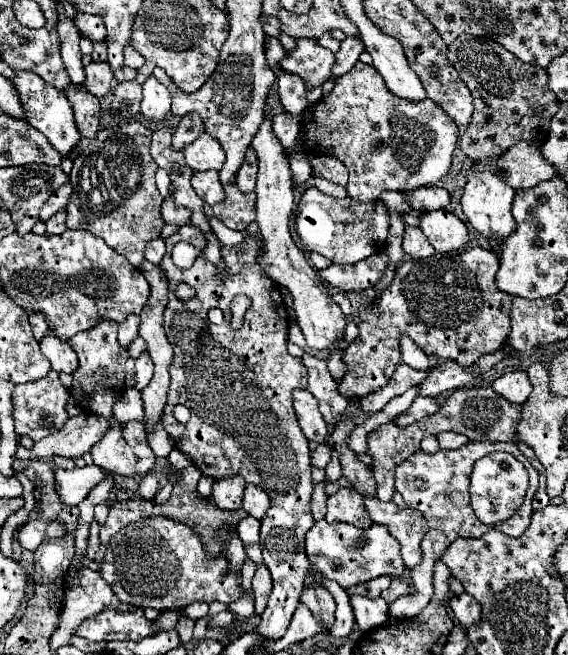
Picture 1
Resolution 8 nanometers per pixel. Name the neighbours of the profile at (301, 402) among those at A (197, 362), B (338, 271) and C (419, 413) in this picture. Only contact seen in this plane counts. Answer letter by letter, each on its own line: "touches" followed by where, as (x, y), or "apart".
A: touches (296, 416)
B: apart
C: apart

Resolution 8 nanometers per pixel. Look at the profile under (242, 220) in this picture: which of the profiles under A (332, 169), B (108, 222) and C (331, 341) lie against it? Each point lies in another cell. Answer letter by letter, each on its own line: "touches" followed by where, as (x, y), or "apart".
A: apart
B: apart
C: touches (255, 205)

